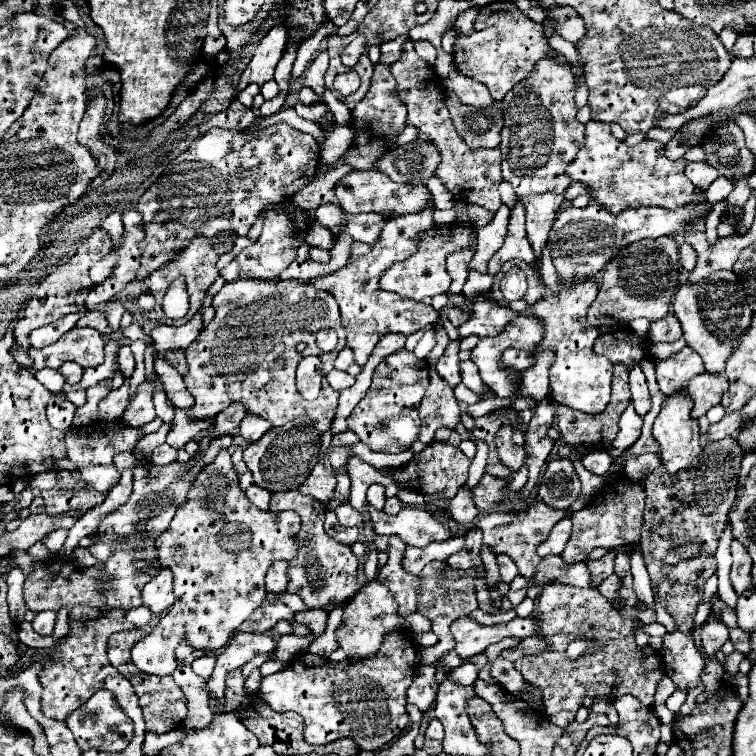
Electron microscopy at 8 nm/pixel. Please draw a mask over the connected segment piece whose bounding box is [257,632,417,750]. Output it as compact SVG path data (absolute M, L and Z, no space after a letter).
M393 632L381 644L375 658L369 660L331 662L327 658L317 658L317 656L313 656L313 660L299 658L299 666L297 662L293 662L287 670L277 672L273 676L265 676L257 696L263 696L263 700L267 700L267 704L275 712L293 710L301 714L305 720L307 744L319 746L347 736L353 738L361 750L379 750L385 744L389 744L393 738L397 738L409 724L409 714L405 710L405 704L407 704L407 688L411 686L415 674L415 658L417 658L415 644L403 632Z

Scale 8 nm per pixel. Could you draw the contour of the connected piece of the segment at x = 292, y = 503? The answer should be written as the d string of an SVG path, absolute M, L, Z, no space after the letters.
M297 490L291 492L275 492L271 496L271 510L293 510L301 516L301 532L299 532L299 556L289 562L289 586L287 592L301 596L307 608L317 610L331 610L333 606L345 604L353 598L361 584L357 580L357 556L351 552L349 546L335 542L323 530L325 520L325 504L319 500L311 500L311 496L303 496Z

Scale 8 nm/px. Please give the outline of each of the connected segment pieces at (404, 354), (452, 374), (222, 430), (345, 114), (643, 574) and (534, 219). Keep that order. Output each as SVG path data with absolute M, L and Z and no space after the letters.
M405 348L389 354L379 362L373 374L373 384L369 386L365 398L355 406L347 418L349 430L353 430L365 446L373 452L403 452L415 440L419 432L419 404L429 384L429 364L417 358Z
M451 342L443 354L443 358L437 364L437 374L443 376L443 380L455 388L461 382L461 372L459 372L459 342Z
M231 404L231 408L227 408L227 412L221 412L219 416L215 416L215 424L213 424L211 432L215 432L217 436L233 434L233 430L239 428L243 416L245 416L243 408L239 408L239 404Z
M325 90L325 96L323 96L323 98L325 98L325 104L329 106L329 110L333 112L337 124L349 124L349 122L351 122L351 110L347 108L347 104L339 102L339 100L333 96L331 90Z
M635 542L631 546L631 574L633 574L633 590L637 592L637 598L647 606L647 608L655 608L653 602L653 590L651 590L651 578L647 574L643 556L639 552L639 542Z
M543 58L531 78L519 82L501 102L505 128L499 144L503 152L503 178L515 188L517 198L527 212L527 236L535 254L545 248L547 234L561 210L563 196L571 180L567 180L565 168L575 160L575 154L583 146L583 124L575 120L575 78L571 70L557 64L553 58Z

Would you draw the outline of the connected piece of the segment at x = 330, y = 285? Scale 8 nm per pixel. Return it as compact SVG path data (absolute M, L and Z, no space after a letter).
M433 204L431 208L427 208L427 212L417 212L415 216L395 216L395 220L387 220L375 244L367 246L363 242L353 242L351 258L343 268L325 276L317 276L313 280L315 288L329 292L337 300L343 318L343 328L347 332L347 346L355 354L355 364L363 366L379 338L385 334L399 332L409 336L425 326L435 326L441 322L433 306L425 306L423 302L415 300L405 300L393 292L385 292L379 288L381 274L395 262L409 258L415 252L417 234L425 232L427 228L433 228Z

